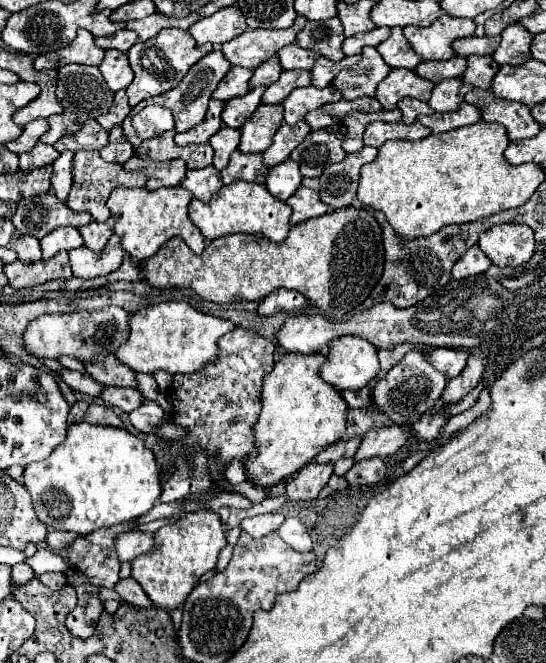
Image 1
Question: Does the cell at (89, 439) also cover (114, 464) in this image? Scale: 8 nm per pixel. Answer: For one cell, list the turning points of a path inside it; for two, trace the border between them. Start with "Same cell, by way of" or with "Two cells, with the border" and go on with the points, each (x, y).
Same cell, by way of (101, 452)

